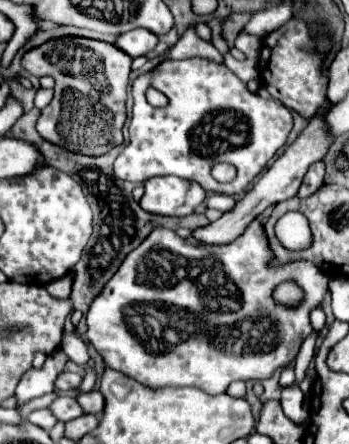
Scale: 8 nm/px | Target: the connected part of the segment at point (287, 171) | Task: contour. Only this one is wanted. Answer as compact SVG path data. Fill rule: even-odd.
M321 116L313 118L309 122L309 126L301 132L301 136L273 162L273 166L261 176L261 180L245 194L245 198L241 202L237 202L237 206L231 212L225 212L217 222L211 222L207 226L195 228L193 230L193 238L199 240L199 242L205 242L205 244L229 244L229 242L233 242L237 236L243 234L243 230L249 226L249 222L255 216L259 216L267 206L273 206L273 204L277 204L281 200L287 200L287 198L293 198L297 194L307 168L313 162L325 158L331 142L333 142L333 138L327 134Z

